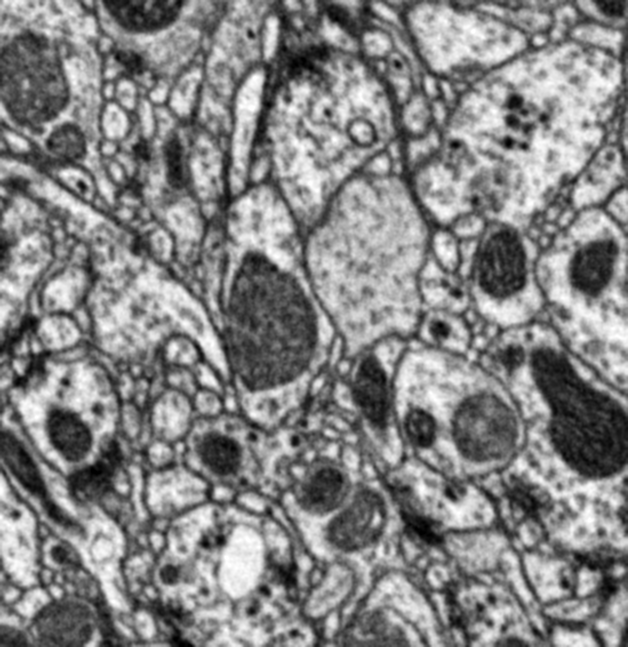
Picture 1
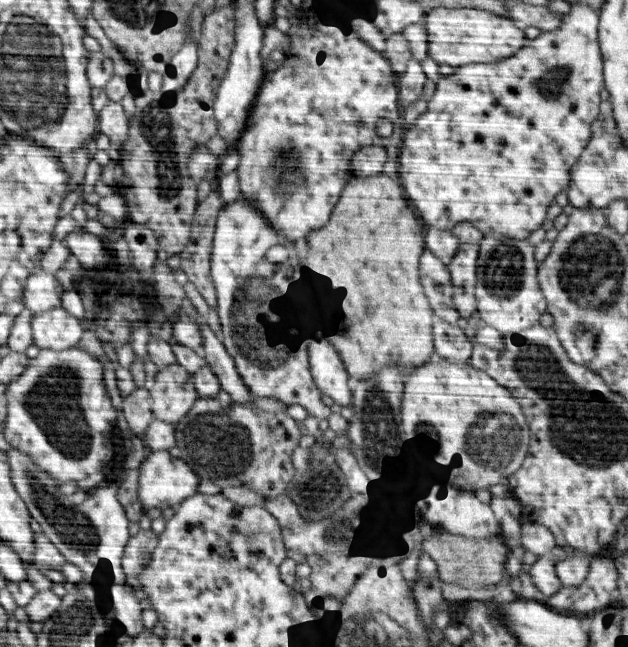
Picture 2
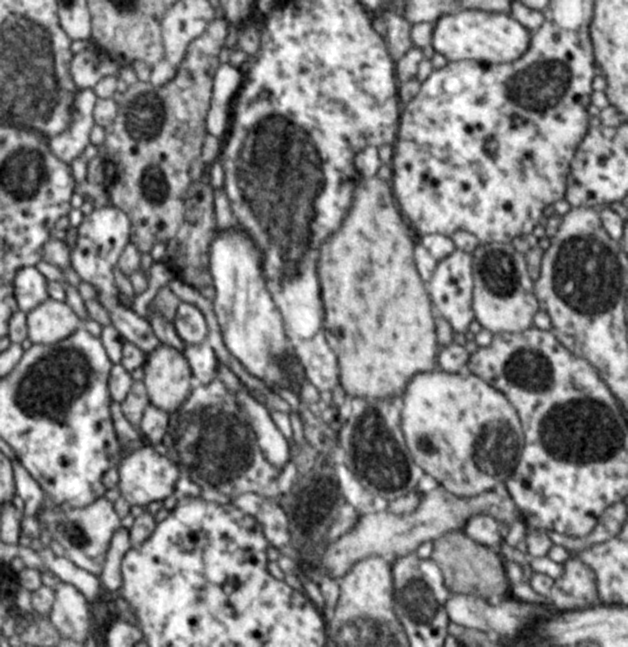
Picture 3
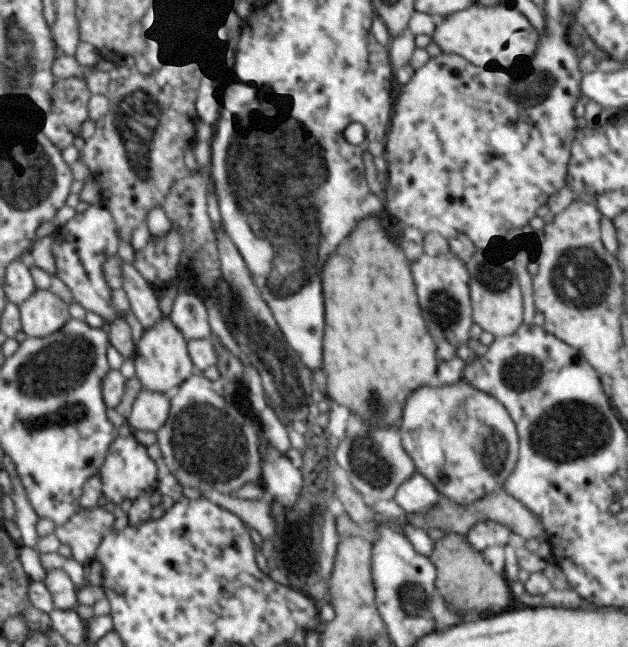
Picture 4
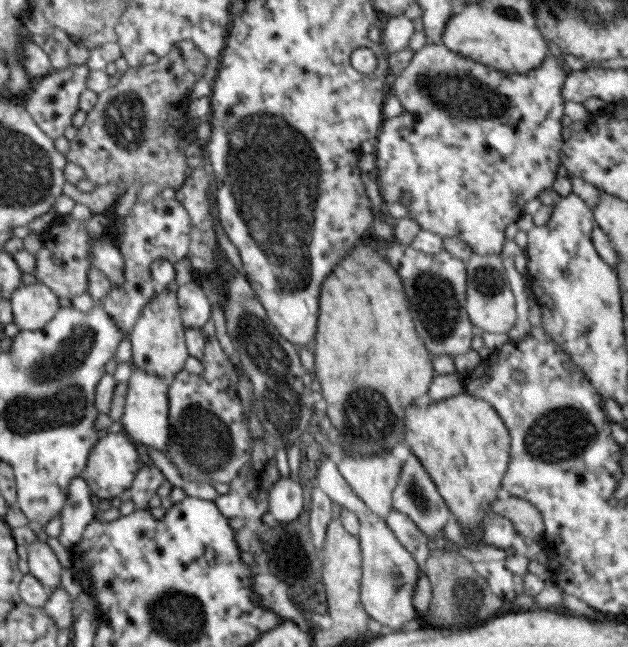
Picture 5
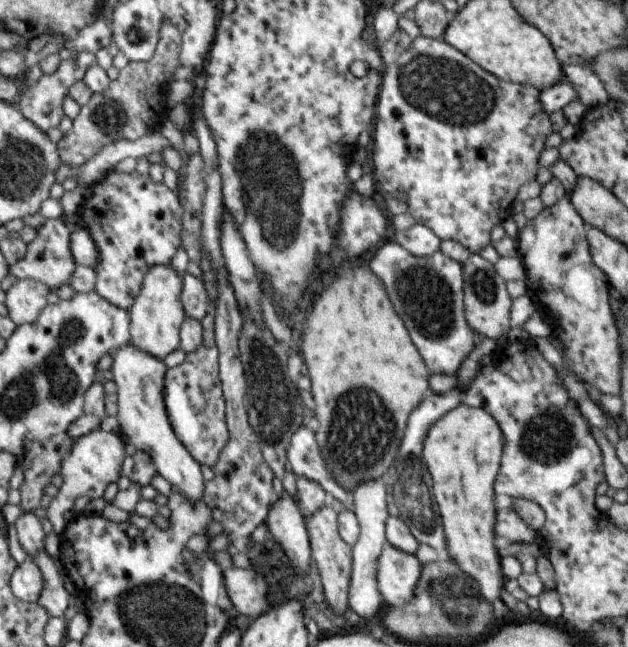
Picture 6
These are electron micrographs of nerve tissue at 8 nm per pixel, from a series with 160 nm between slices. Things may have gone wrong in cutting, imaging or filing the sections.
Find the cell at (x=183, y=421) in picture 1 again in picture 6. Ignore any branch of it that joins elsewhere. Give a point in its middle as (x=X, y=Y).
(x=156, y=319)

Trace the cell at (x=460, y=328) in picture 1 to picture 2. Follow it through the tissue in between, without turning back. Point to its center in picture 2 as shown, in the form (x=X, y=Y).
(x=450, y=342)

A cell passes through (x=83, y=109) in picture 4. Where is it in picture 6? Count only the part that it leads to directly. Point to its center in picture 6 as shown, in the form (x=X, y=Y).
(x=42, y=102)

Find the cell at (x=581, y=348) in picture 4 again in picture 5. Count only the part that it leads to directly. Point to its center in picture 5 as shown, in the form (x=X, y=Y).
(x=580, y=296)

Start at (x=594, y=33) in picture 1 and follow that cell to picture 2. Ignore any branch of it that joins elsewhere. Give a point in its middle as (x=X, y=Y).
(x=524, y=15)

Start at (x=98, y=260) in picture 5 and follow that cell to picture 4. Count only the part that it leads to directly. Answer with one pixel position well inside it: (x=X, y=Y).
(x=145, y=306)

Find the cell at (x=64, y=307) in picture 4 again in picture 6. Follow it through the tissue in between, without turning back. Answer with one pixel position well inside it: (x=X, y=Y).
(x=27, y=299)

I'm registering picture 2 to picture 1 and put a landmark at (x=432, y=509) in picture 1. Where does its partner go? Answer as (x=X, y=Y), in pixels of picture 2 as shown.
(x=434, y=513)

